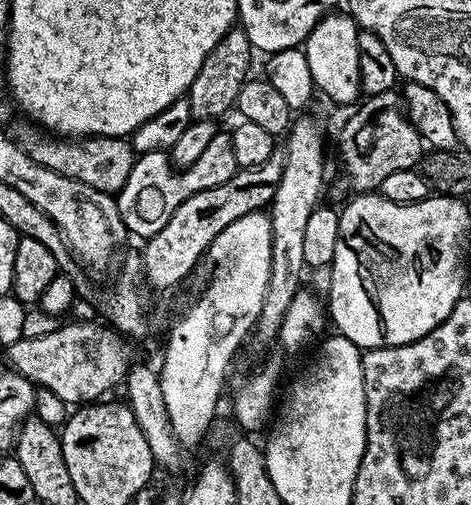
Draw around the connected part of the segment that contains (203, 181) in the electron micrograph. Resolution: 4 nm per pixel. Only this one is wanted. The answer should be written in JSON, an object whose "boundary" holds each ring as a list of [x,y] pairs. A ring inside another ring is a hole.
{"boundary":[[[229,133],[212,137],[212,141],[208,141],[204,148],[204,153],[200,153],[200,157],[196,157],[190,167],[175,169],[170,162],[170,156],[157,158],[152,165],[138,167],[138,171],[133,171],[134,175],[128,175],[128,181],[124,181],[124,189],[116,193],[120,221],[124,221],[131,236],[139,235],[139,240],[148,240],[160,233],[164,225],[168,225],[168,217],[172,217],[172,213],[176,213],[176,209],[181,203],[188,201],[188,197],[204,189],[224,185],[239,169]]]}

